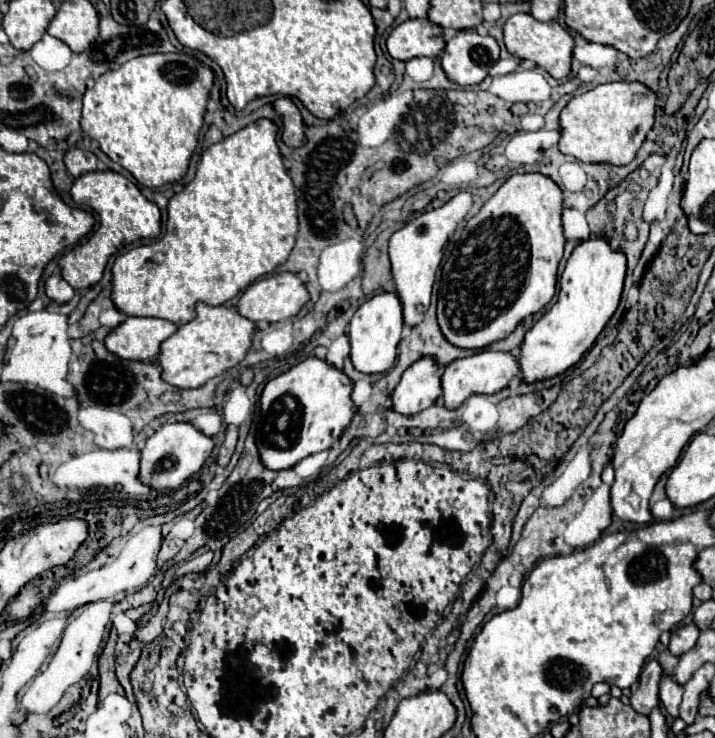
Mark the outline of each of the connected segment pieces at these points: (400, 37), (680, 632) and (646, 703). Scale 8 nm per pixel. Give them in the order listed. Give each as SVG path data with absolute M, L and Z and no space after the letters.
M407 19L387 37L387 51L399 61L407 61L411 57L435 57L443 47L443 29L429 19Z
M687 623L687 625L681 625L677 629L671 631L671 643L669 643L669 651L673 655L683 655L687 653L689 649L693 649L693 645L697 643L699 639L699 627L695 627L695 623Z
M653 657L645 663L641 677L639 677L639 689L631 695L631 707L643 715L649 715L649 711L659 703L657 685L661 679L661 663Z

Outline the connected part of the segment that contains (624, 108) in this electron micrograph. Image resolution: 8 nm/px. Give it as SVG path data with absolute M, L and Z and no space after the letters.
M639 81L603 83L595 89L575 95L561 111L559 149L583 163L627 165L643 145L655 123L657 95Z

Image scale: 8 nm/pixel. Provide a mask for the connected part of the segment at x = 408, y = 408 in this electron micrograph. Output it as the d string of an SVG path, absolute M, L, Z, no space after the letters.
M425 355L409 365L393 391L393 409L403 415L415 415L431 407L443 393L441 369L433 355Z

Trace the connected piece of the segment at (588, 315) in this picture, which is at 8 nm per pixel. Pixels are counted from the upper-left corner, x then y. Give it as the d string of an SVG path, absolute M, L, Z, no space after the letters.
M605 235L589 237L573 249L561 275L557 303L543 313L543 317L531 327L531 331L527 331L525 341L521 343L519 363L525 381L541 381L561 375L575 365L587 349L591 349L597 335L603 331L619 305L625 269L627 257L623 251L613 249Z

